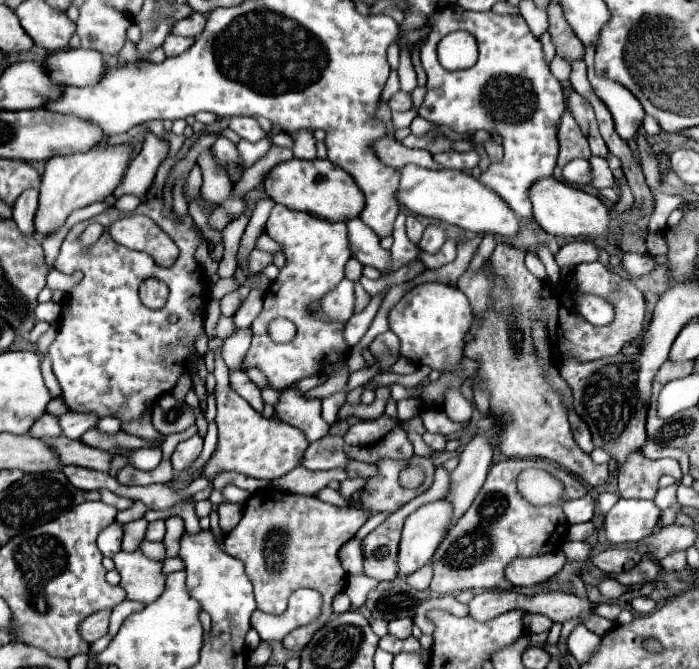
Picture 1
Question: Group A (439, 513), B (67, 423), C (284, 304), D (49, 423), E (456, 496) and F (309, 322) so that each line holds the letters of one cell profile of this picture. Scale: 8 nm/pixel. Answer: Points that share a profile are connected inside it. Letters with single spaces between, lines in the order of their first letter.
A
B
C F
D
E

